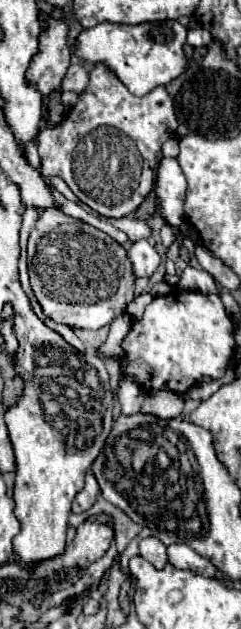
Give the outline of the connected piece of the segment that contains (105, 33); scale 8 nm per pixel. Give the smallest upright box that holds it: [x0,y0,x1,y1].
[76,20,188,96]

